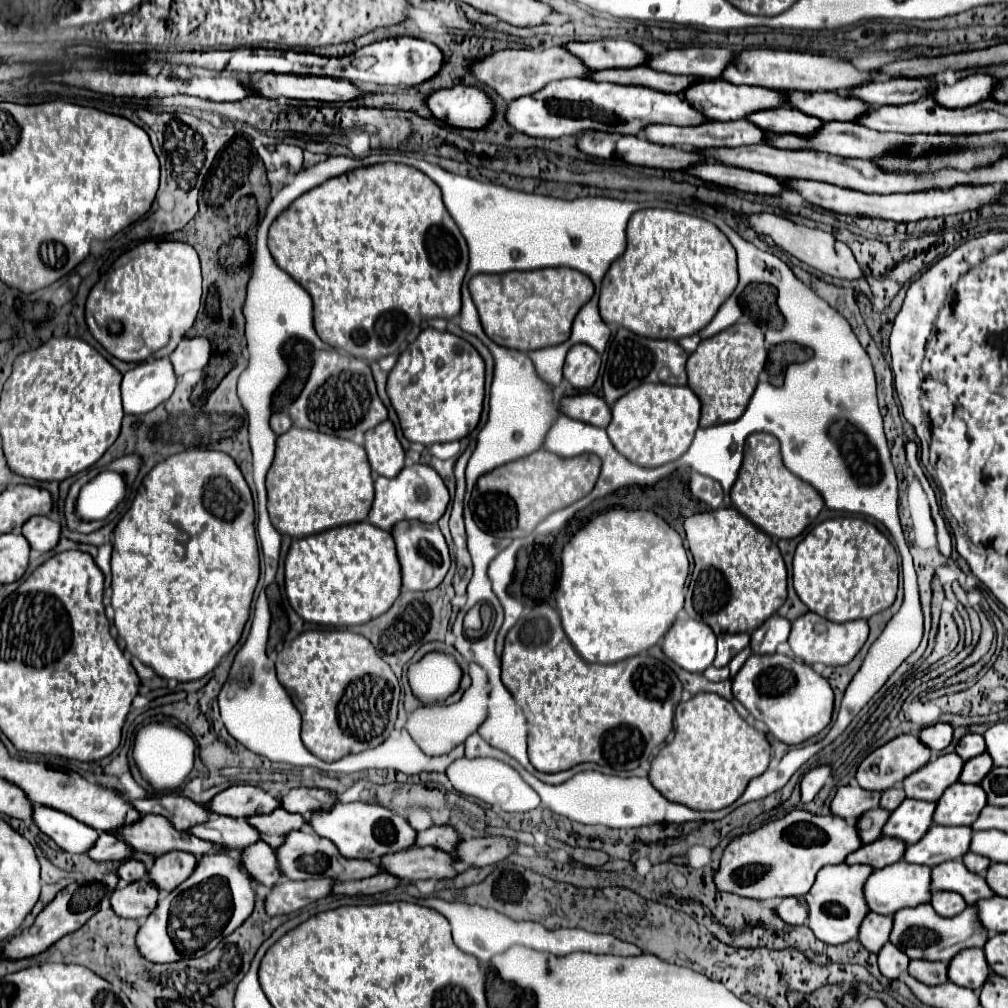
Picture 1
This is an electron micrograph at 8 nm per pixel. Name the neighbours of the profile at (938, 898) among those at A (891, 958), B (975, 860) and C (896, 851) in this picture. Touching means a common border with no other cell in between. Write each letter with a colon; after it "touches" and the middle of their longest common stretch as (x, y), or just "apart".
A: apart
B: apart
C: apart

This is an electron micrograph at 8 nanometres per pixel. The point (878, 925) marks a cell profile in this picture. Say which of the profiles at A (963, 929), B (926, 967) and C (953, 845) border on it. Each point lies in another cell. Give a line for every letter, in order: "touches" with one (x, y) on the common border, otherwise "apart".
A: touches (891, 928)
B: apart
C: apart

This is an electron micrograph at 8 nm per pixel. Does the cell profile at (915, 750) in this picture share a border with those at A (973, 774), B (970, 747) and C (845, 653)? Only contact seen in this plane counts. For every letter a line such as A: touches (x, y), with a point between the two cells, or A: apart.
A: apart
B: apart
C: apart

